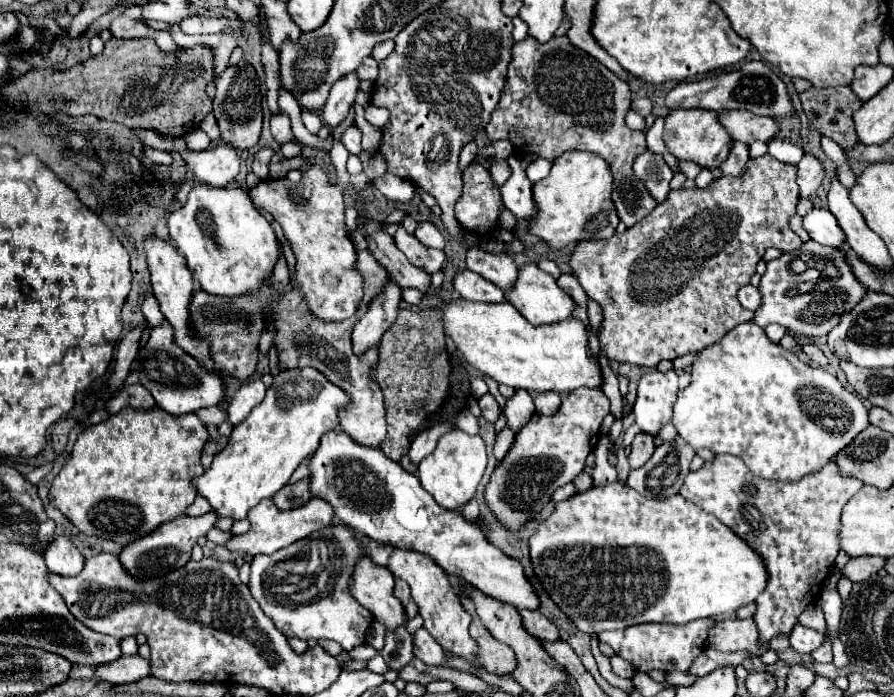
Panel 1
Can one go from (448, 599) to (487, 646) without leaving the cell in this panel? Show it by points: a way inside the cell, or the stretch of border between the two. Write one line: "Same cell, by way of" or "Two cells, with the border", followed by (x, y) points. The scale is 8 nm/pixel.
Two cells, with the border (461, 597), (462, 607), (472, 616), (469, 632), (470, 637), (477, 643), (475, 662), (479, 663), (481, 668)

